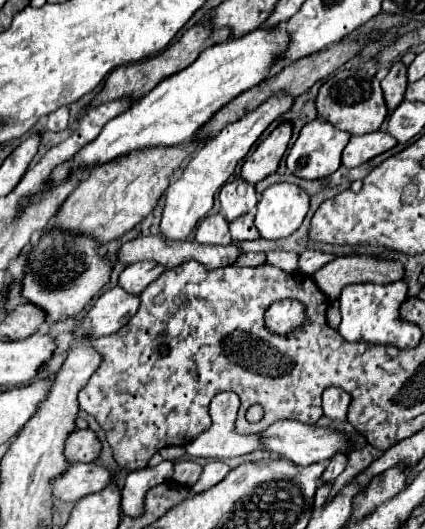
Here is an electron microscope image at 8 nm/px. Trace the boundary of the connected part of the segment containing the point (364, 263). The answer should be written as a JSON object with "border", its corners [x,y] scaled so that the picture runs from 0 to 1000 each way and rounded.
{"border":[[[802,484],[746,510],[736,529],[769,563],[793,567],[812,537],[915,537],[944,529],[948,522],[948,499],[934,491],[901,491],[878,484]]]}

